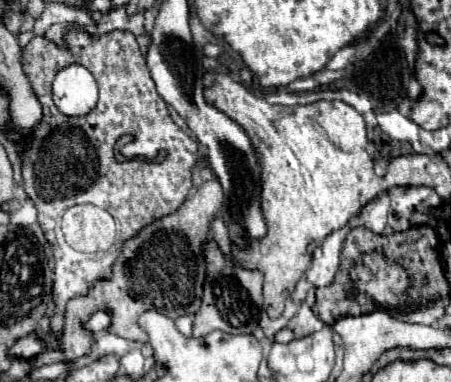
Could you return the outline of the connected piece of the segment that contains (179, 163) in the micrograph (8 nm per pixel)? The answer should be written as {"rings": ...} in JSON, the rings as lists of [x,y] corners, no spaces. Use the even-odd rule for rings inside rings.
{"rings":[[[115,30],[109,34],[99,36],[97,40],[89,38],[83,32],[69,32],[67,34],[67,48],[59,48],[53,42],[49,42],[43,36],[35,36],[23,50],[23,70],[43,106],[43,120],[39,122],[39,126],[35,128],[35,136],[33,140],[21,148],[23,154],[23,180],[25,180],[25,192],[29,194],[31,200],[35,200],[37,212],[39,212],[39,226],[47,238],[49,244],[53,244],[53,256],[55,256],[55,280],[53,280],[53,302],[55,302],[55,312],[51,316],[51,334],[55,336],[55,340],[61,340],[61,332],[63,332],[63,314],[65,314],[65,304],[71,298],[79,298],[85,296],[95,282],[99,280],[109,280],[111,278],[111,266],[117,260],[117,256],[121,254],[121,248],[127,240],[131,240],[133,236],[137,236],[145,226],[153,224],[155,220],[175,212],[189,188],[191,188],[191,170],[197,162],[197,142],[185,134],[171,118],[167,112],[167,104],[163,102],[163,98],[159,98],[155,84],[151,82],[147,64],[145,64],[145,56],[141,54],[137,40],[131,32],[123,32],[123,30]],[[67,64],[81,64],[91,72],[99,86],[99,102],[95,110],[87,116],[79,116],[79,118],[71,118],[65,116],[57,110],[57,106],[53,104],[51,98],[51,84],[53,78],[59,70],[67,68]],[[121,136],[139,136],[139,144],[149,142],[147,146],[159,148],[161,152],[165,152],[165,158],[161,162],[155,160],[147,160],[147,158],[117,158],[115,156],[115,144]],[[73,206],[97,206],[99,210],[105,210],[107,214],[113,216],[115,220],[115,244],[111,246],[111,250],[103,250],[103,252],[79,252],[73,246],[67,246],[63,242],[63,234],[59,234],[59,218],[65,216],[65,212]]]}

